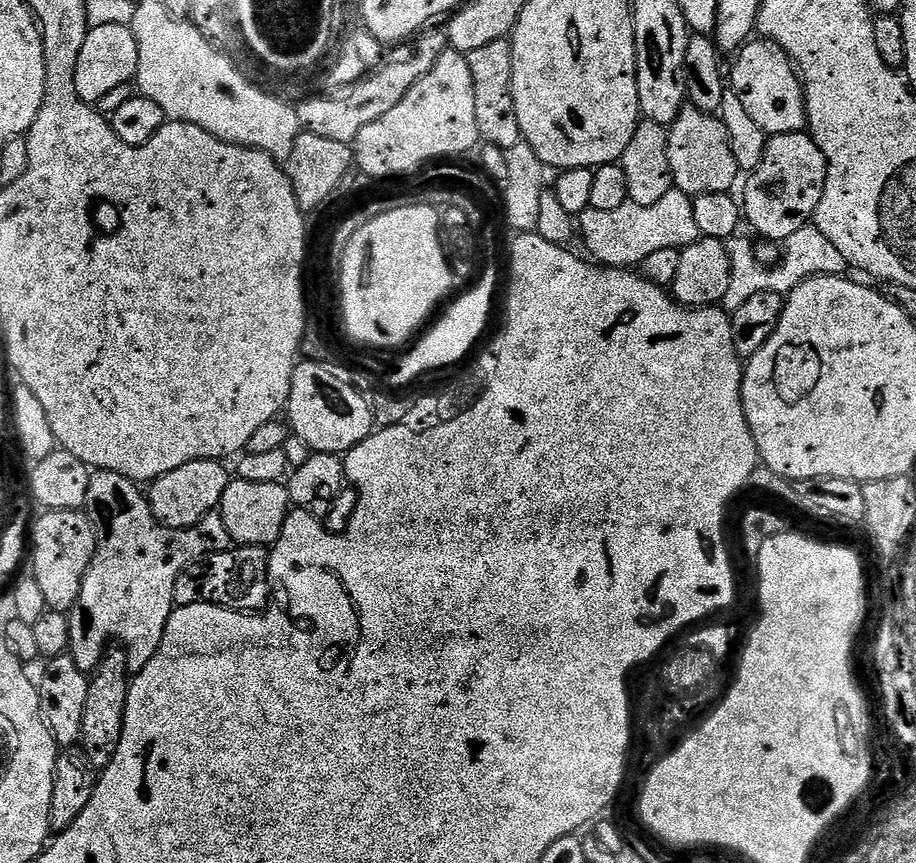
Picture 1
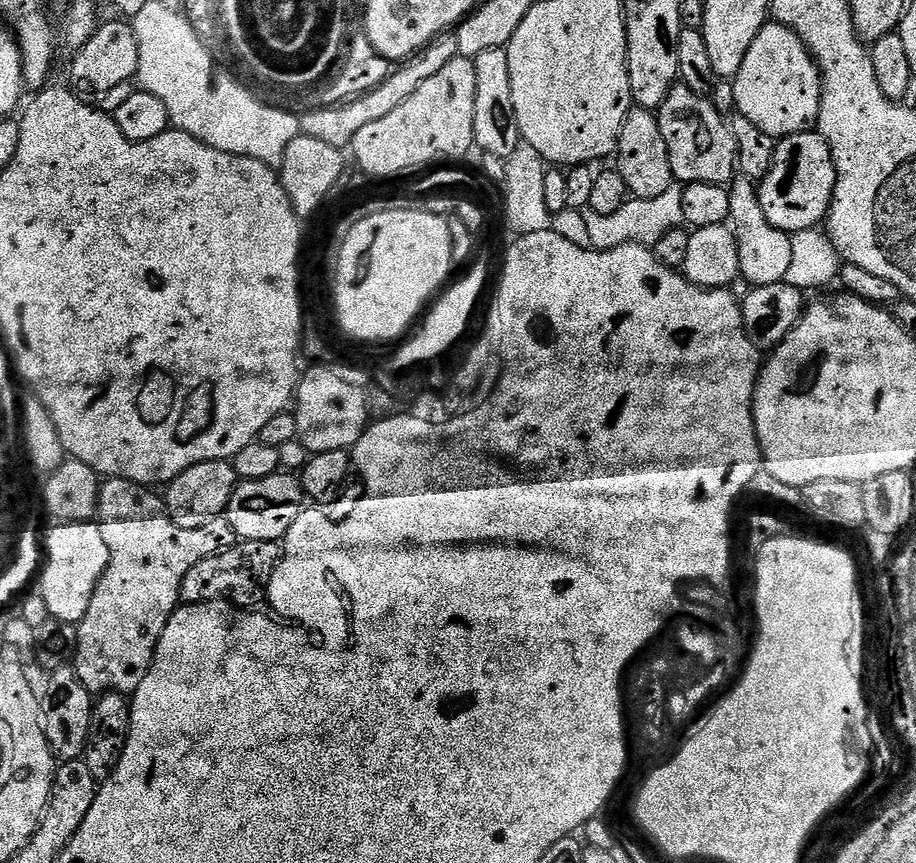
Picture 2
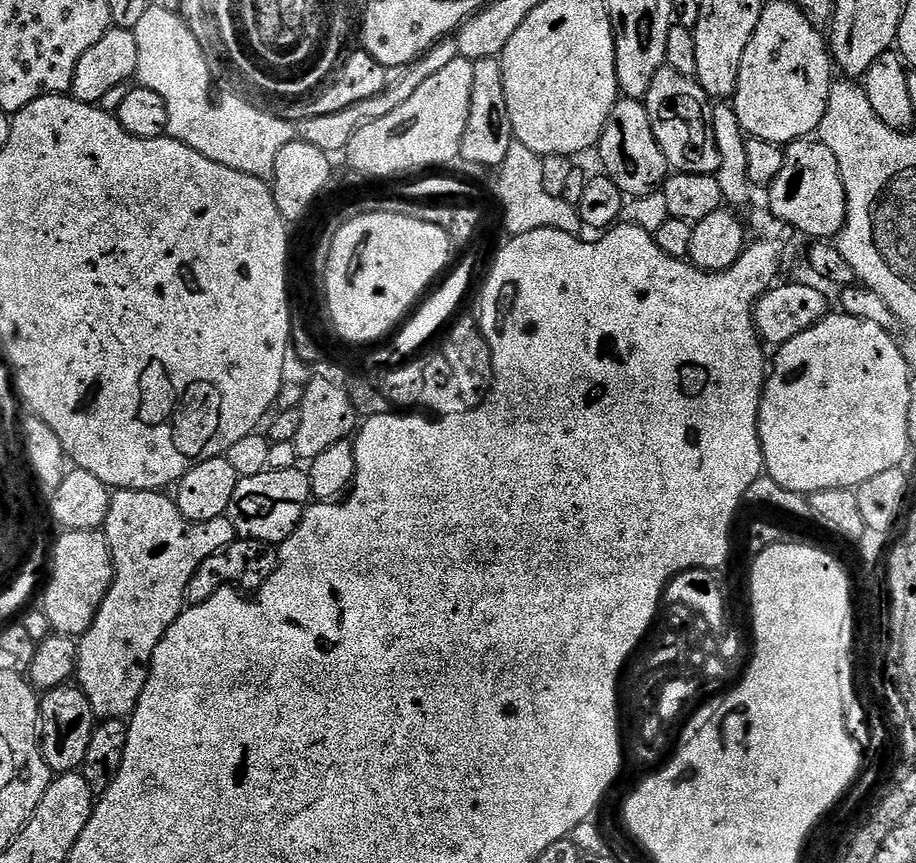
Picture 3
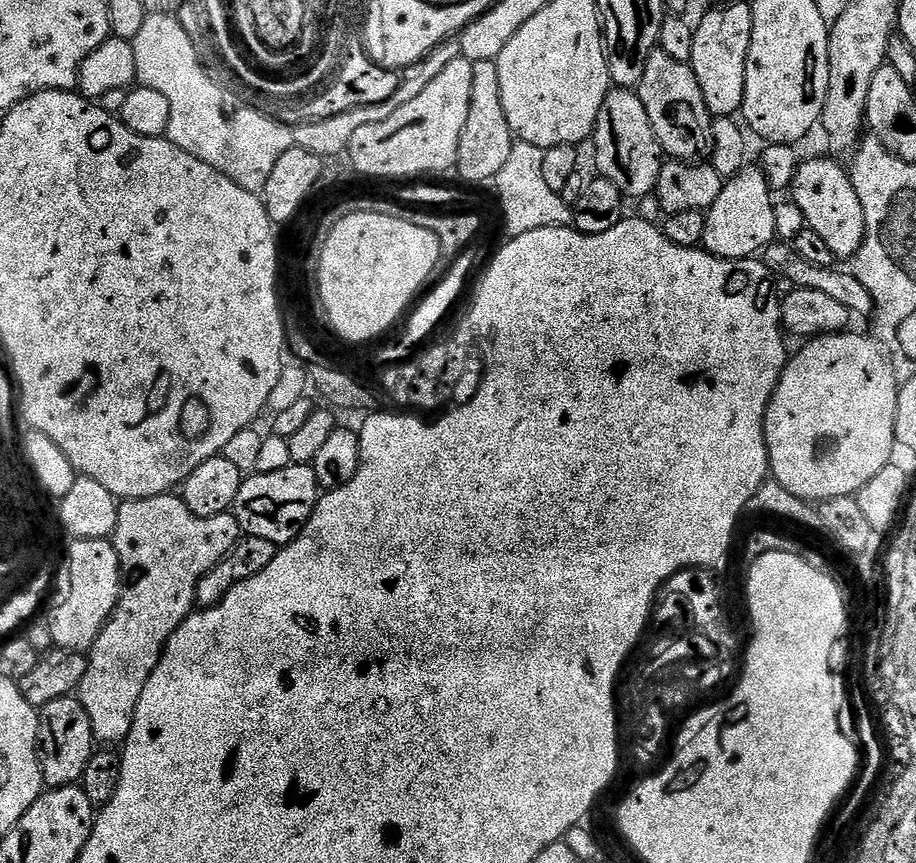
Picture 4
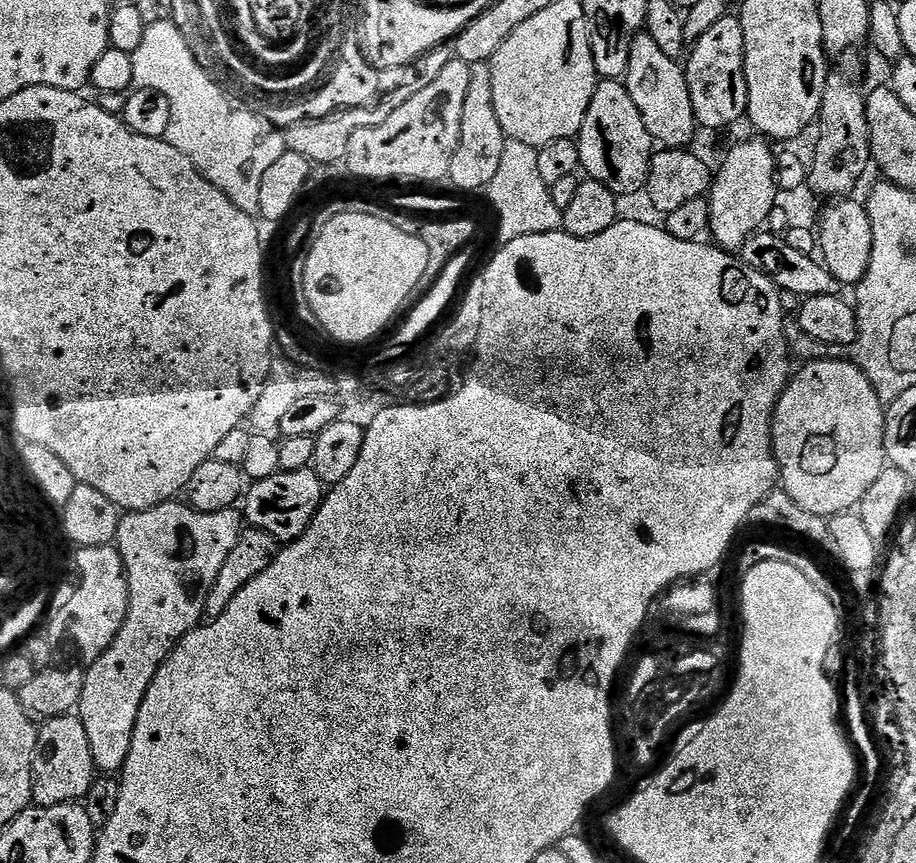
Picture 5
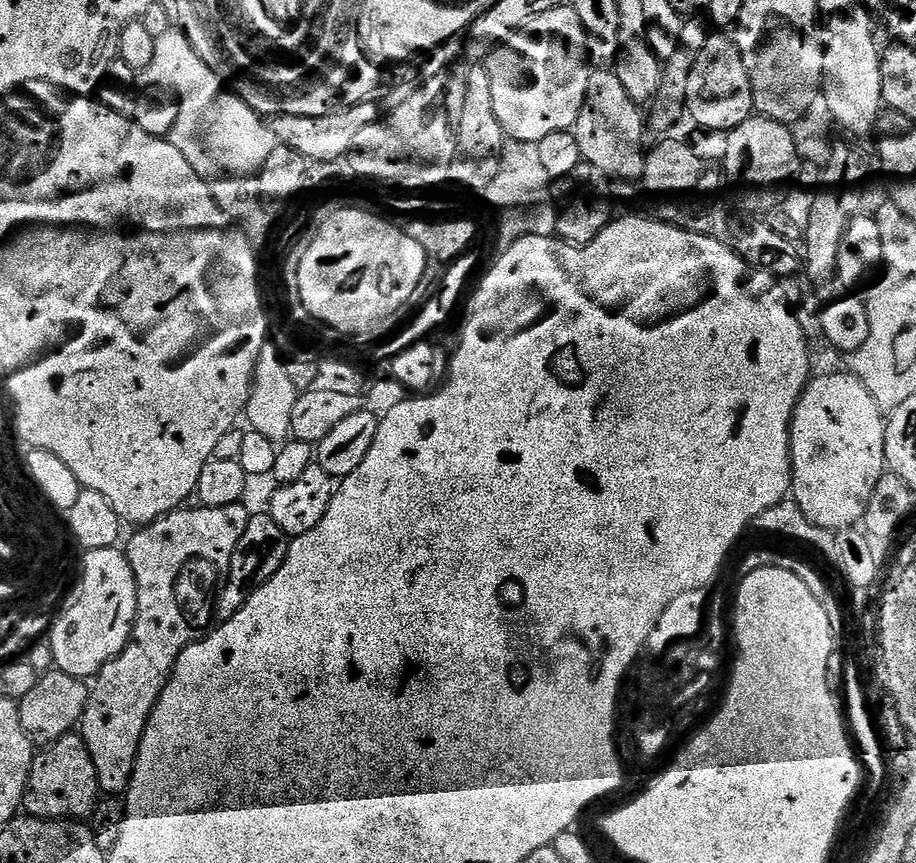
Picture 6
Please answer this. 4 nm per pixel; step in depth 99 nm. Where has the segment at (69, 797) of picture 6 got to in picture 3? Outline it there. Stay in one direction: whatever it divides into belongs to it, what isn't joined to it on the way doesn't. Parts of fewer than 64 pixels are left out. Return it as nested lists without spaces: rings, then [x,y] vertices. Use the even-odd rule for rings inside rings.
[[[69,682],[43,693],[39,701],[38,735],[40,749],[48,764],[48,769],[53,774],[77,771],[83,765],[86,750],[90,747],[92,731],[96,729],[98,723],[86,694],[75,683]]]

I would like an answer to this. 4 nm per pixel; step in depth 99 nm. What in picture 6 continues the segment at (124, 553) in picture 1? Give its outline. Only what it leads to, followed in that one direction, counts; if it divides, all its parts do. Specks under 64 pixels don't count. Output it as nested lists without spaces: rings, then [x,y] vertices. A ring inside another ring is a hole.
[[[238,503],[234,506],[218,506],[217,508],[206,508],[203,506],[192,507],[193,506],[181,506],[177,508],[175,512],[167,512],[166,515],[162,518],[158,518],[152,524],[137,527],[135,531],[133,531],[136,533],[128,540],[126,555],[130,566],[134,570],[134,582],[136,583],[136,621],[132,627],[132,637],[130,637],[127,646],[122,650],[122,654],[118,654],[113,660],[106,662],[106,666],[102,666],[100,673],[91,681],[86,710],[78,725],[79,735],[83,736],[86,746],[90,750],[90,758],[94,762],[94,770],[98,774],[100,790],[101,793],[104,794],[127,793],[128,783],[132,777],[134,762],[138,754],[138,746],[142,742],[142,734],[146,730],[146,722],[150,718],[150,714],[154,710],[154,706],[158,702],[158,698],[162,694],[166,682],[170,678],[174,662],[178,662],[178,654],[182,654],[182,650],[186,650],[186,646],[190,646],[194,641],[203,640],[209,629],[213,627],[214,597],[217,595],[222,581],[227,577],[228,571],[230,570],[230,562],[234,558],[234,546],[238,546],[238,538],[242,538],[242,534],[248,525],[250,512],[249,509],[244,509],[245,505],[243,503]]]

